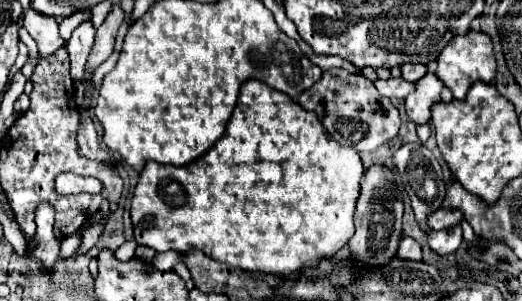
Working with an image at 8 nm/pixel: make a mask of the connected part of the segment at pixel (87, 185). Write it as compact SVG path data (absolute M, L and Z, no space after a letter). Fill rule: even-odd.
M61 173L55 180L57 193L61 195L78 194L82 192L99 193L102 183L93 177L81 177L73 173Z

